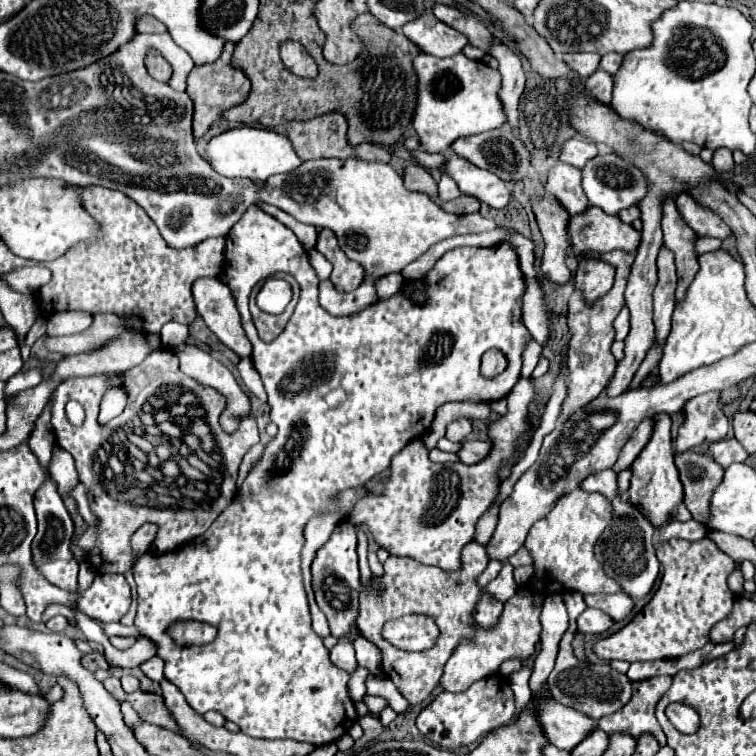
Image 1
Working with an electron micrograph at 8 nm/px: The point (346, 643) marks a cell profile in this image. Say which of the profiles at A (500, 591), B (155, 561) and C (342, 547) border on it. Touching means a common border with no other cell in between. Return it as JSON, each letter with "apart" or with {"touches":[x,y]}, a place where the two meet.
{"A":"apart","B":{"touches":[335,664]},"C":{"touches":[348,630]}}

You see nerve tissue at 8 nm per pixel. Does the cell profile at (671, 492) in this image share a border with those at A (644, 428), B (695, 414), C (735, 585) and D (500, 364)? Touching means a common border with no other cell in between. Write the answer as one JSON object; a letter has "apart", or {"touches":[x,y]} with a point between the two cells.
{"A":{"touches":[645,443]},"B":{"touches":[673,446]},"C":"apart","D":"apart"}

